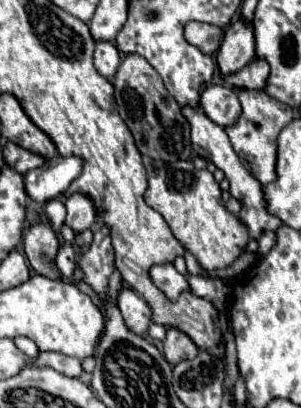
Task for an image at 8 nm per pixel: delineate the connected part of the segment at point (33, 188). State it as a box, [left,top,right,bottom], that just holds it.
[23,157,83,203]

